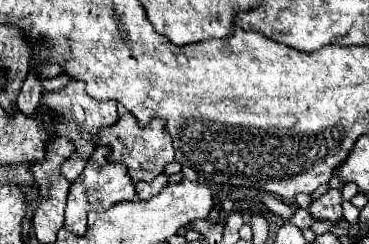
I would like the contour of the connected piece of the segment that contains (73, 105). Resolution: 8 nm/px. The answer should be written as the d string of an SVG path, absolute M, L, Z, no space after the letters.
M73 80L69 86L65 86L63 90L57 90L57 92L45 92L43 98L41 98L41 110L45 112L43 118L45 120L53 120L55 122L55 132L57 136L65 136L69 138L73 144L75 144L75 152L71 154L71 158L63 164L61 172L67 180L75 182L87 160L91 158L93 150L95 150L95 138L99 134L101 128L107 128L111 124L115 124L119 118L117 118L117 102L95 102L87 92L85 92L85 84L83 82L77 82Z

